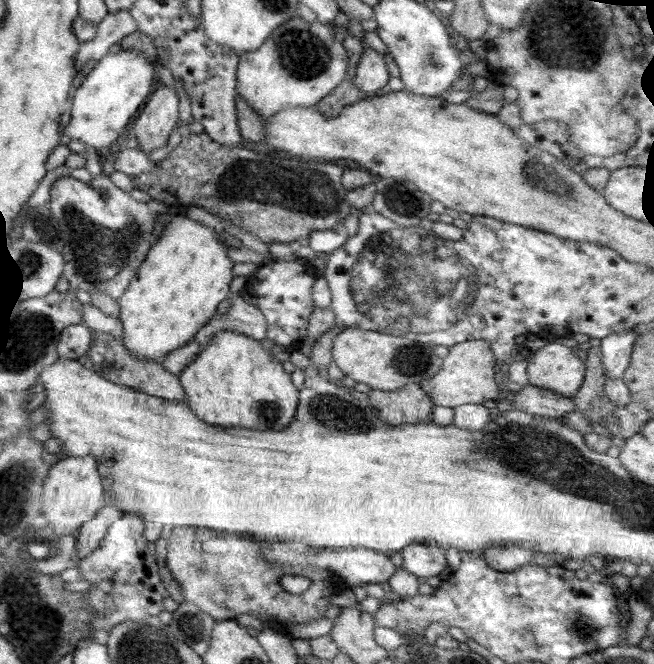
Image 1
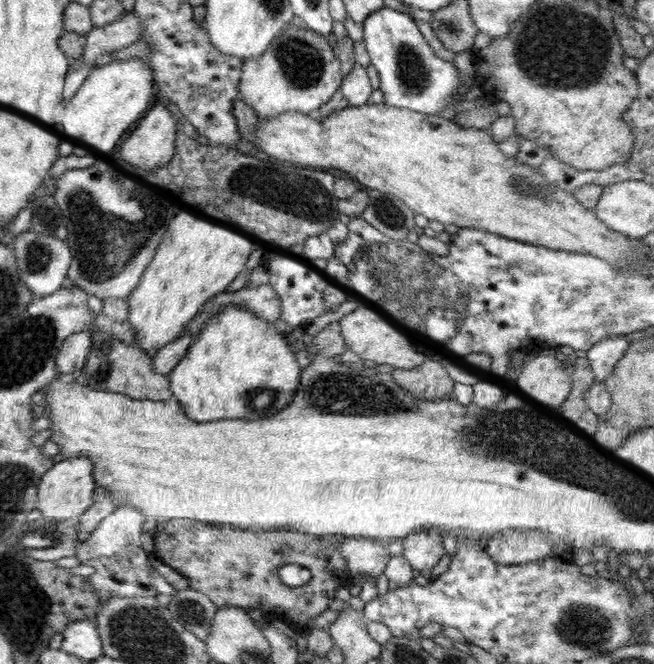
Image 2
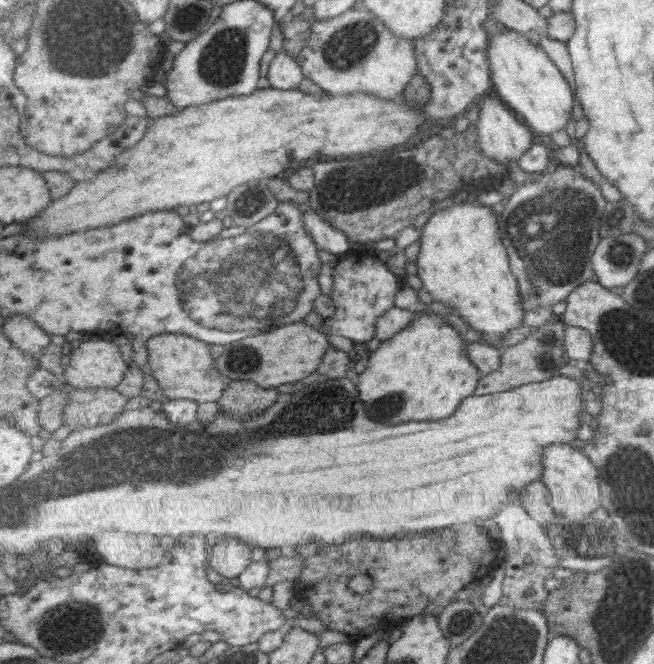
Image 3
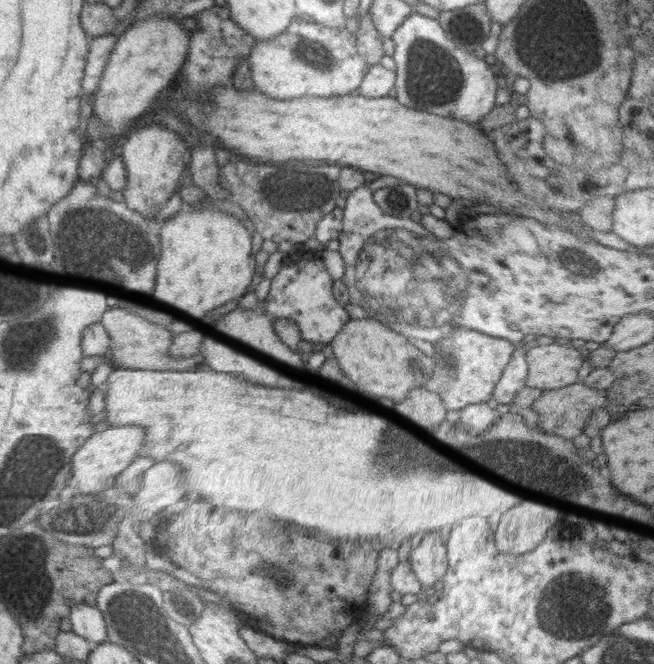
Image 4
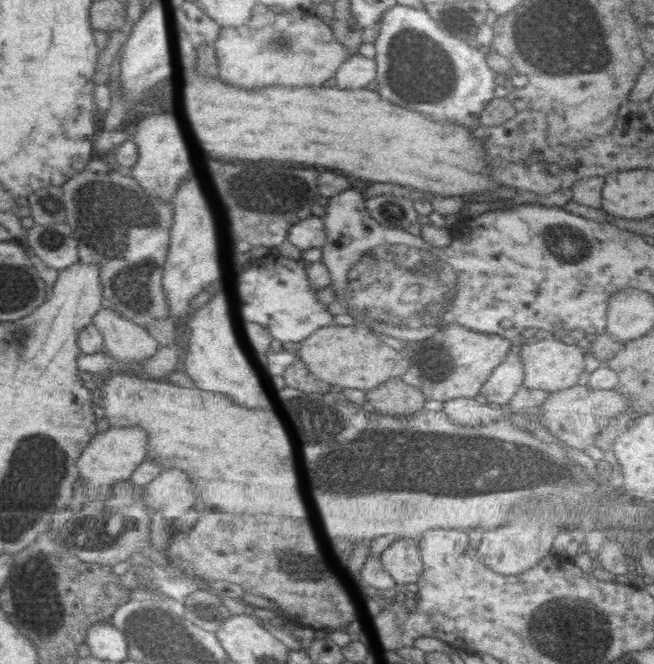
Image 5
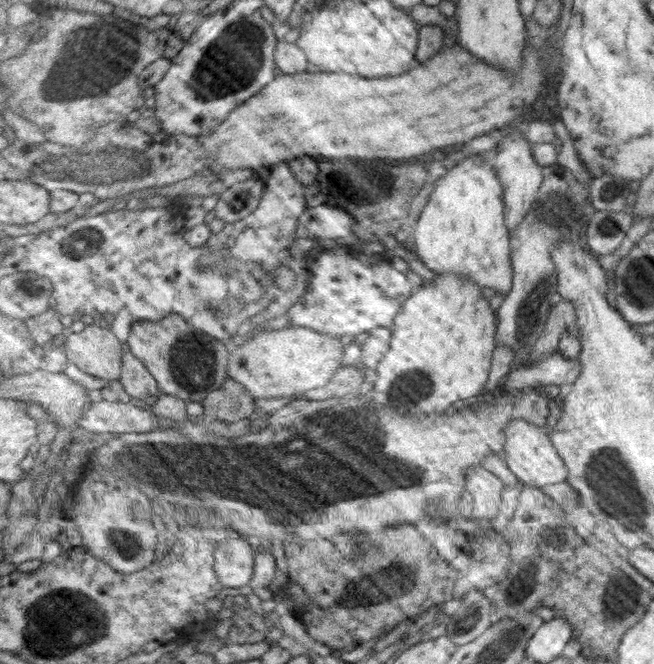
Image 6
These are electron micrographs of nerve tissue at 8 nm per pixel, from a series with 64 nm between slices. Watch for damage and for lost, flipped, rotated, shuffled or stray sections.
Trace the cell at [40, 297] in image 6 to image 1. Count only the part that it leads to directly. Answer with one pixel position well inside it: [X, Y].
[616, 349]

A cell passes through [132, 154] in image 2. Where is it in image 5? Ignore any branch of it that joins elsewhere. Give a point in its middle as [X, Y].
[164, 140]

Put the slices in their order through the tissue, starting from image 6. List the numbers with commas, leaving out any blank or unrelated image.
6, 5, 4, 3, 2, 1

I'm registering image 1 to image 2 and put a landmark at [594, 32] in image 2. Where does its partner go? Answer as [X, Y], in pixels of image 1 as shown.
[594, 18]

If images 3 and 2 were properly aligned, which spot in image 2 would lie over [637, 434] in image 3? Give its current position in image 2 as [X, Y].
[5, 445]

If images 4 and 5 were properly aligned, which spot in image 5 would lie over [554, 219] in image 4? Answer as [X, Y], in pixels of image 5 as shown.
[544, 201]

